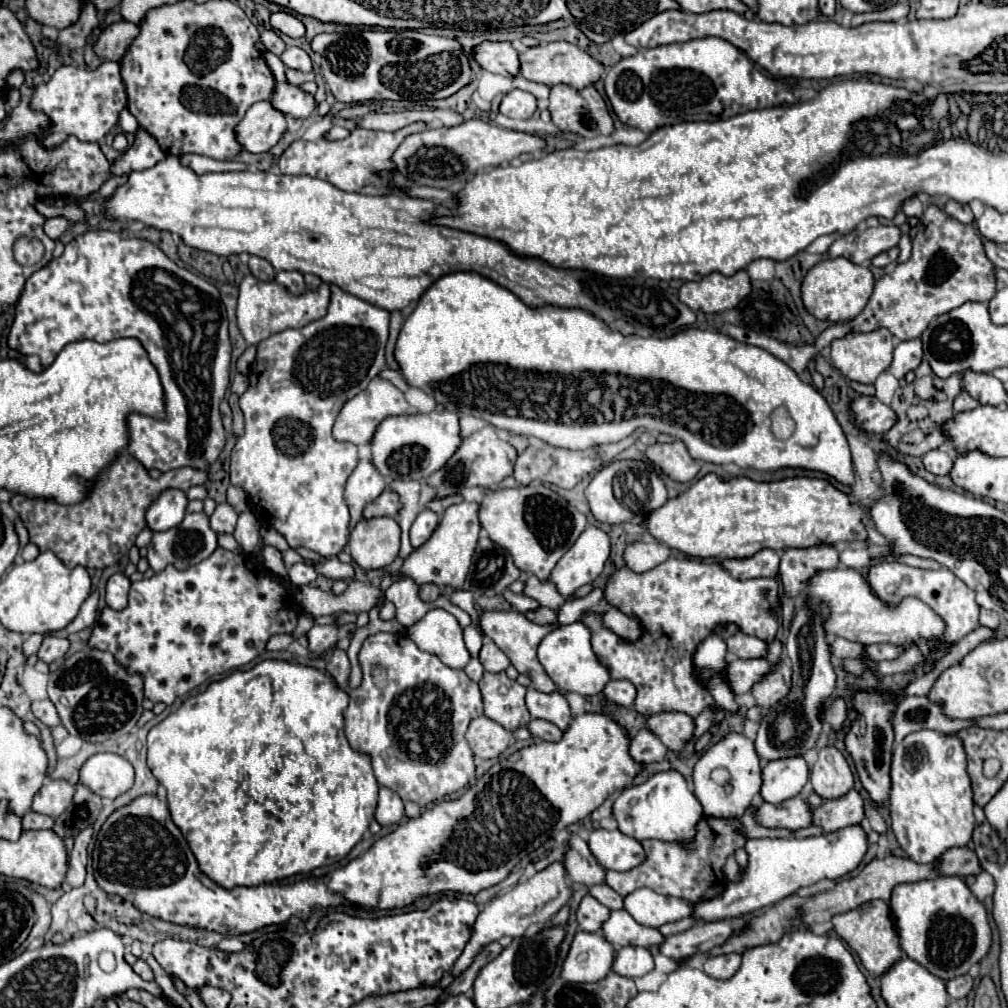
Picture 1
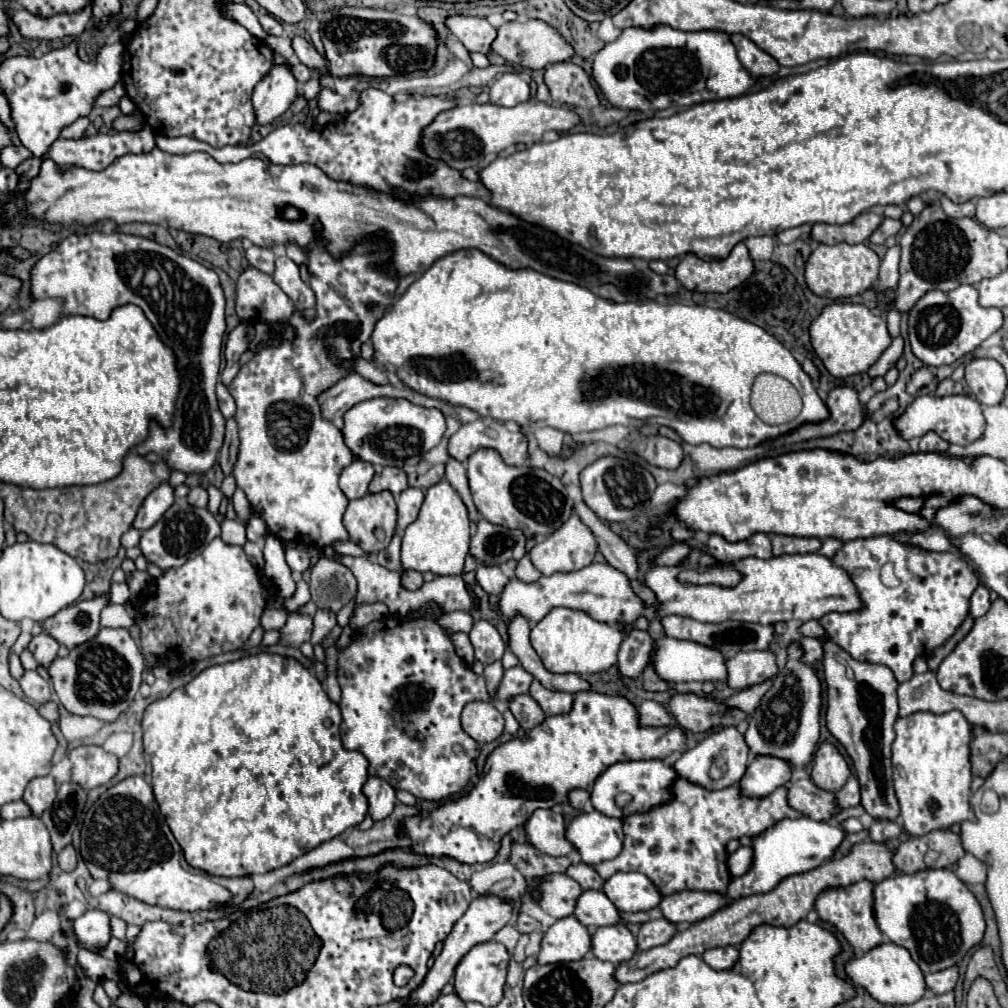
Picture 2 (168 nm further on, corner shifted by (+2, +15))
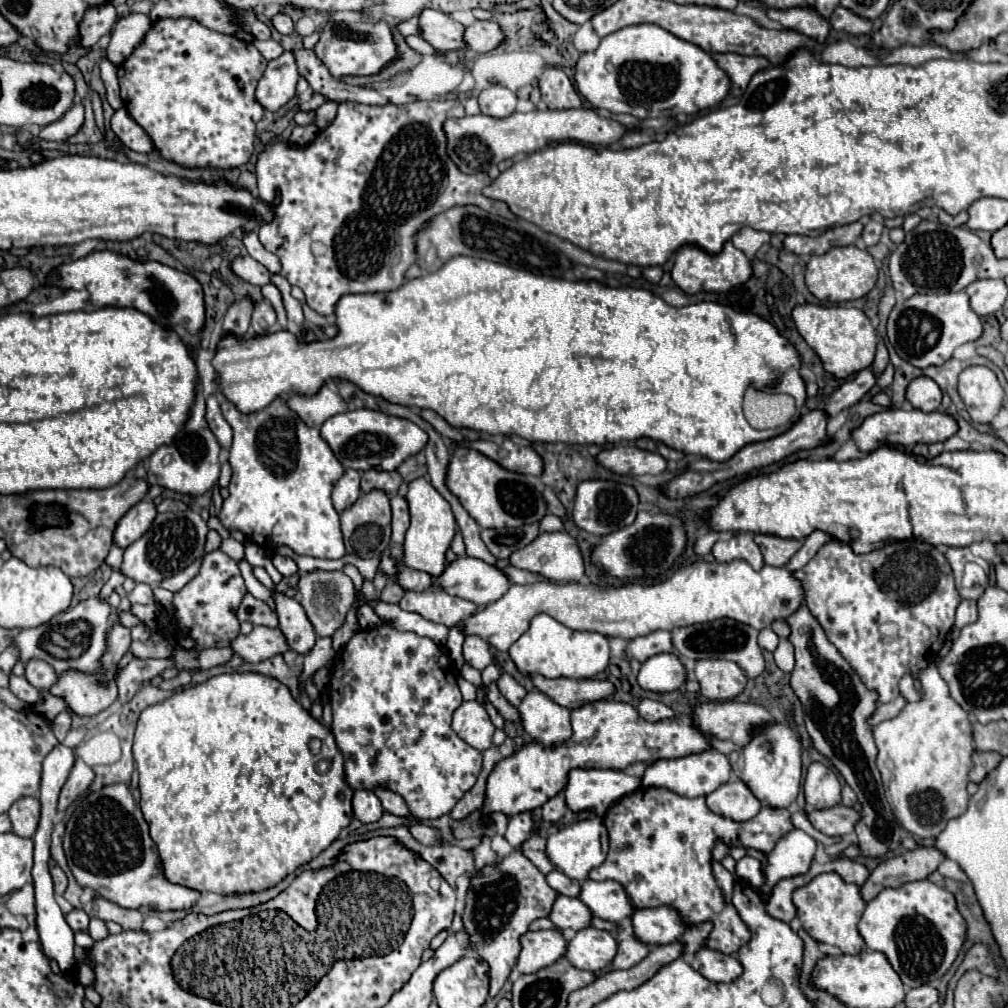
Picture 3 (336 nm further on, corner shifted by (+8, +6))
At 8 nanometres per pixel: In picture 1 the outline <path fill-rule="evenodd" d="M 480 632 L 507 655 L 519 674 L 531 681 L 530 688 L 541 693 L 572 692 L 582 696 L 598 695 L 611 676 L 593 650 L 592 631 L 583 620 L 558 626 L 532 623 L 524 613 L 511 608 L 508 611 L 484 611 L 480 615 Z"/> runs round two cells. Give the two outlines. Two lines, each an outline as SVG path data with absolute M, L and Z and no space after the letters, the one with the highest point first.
M511 608L508 611L484 611L482 615L480 615L479 628L485 639L493 640L497 647L507 655L510 664L517 669L517 672L530 679L530 688L548 694L561 691L558 685L549 678L547 672L543 670L537 658L539 643L541 643L541 640L551 633L556 626L537 625L537 623L529 621L524 613L519 613L519 611Z
M583 620L567 625L556 626L538 645L537 658L549 678L565 692L582 696L598 695L609 683L611 676L606 667L593 650L592 631Z

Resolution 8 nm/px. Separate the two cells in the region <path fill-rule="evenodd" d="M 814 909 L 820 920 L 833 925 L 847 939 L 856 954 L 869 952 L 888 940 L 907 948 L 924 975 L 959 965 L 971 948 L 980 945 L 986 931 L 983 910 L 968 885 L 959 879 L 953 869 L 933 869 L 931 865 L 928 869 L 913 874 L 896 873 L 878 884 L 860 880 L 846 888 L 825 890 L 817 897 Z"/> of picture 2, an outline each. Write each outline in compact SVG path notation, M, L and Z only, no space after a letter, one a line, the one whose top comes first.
M928 869L913 874L896 873L874 884L874 916L885 940L907 948L924 975L959 965L971 948L980 945L986 931L985 917L977 898L953 869Z
M860 880L846 888L832 888L825 890L815 902L815 910L820 920L833 925L848 943L851 944L856 954L862 954L873 950L884 940L884 934L878 928L874 916L874 883L869 880Z

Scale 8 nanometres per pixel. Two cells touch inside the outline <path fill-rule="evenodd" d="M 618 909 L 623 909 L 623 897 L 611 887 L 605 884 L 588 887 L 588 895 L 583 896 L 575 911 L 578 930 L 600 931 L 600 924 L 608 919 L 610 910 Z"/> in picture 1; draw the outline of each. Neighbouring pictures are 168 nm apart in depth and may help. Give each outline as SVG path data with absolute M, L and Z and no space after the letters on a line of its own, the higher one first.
M596 884L588 887L588 895L597 899L601 905L604 905L609 910L623 909L623 897L612 891L608 885Z
M585 895L580 900L575 915L578 930L594 933L594 931L600 931L600 924L603 924L603 920L608 919L610 910L591 895Z

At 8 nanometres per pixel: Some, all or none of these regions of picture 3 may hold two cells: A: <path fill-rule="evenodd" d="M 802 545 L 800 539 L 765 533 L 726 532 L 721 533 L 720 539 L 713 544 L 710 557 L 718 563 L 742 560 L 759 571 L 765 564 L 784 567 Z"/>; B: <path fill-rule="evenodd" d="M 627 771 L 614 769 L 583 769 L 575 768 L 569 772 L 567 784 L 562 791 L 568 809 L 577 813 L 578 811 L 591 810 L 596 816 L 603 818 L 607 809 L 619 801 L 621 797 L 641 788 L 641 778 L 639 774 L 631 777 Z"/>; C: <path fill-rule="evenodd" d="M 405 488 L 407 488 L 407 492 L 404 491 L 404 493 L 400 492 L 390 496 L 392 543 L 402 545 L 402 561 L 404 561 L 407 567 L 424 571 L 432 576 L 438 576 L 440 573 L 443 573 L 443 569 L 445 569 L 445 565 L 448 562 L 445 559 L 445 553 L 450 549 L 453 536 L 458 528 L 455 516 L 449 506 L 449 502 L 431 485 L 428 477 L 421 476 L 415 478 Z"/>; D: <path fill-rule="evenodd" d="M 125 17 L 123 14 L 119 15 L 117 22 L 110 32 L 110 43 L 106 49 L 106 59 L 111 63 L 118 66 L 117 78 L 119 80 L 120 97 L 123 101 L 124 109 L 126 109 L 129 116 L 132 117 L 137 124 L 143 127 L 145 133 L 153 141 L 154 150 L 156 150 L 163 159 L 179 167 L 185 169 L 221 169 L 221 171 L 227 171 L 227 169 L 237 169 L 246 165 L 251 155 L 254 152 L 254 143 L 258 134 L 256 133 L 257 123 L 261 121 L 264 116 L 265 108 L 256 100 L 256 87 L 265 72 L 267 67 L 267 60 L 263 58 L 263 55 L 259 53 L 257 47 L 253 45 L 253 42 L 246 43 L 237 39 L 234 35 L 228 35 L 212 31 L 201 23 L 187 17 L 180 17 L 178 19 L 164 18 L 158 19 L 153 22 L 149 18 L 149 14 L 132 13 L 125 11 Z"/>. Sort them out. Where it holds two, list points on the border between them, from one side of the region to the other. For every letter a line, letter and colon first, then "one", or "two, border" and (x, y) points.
A: two, border (753, 534), (752, 538), (766, 563)
B: one
C: two, border (403, 493), (402, 495), (408, 506), (409, 523), (402, 544)
D: two, border (153, 22), (142, 40), (122, 63), (117, 65)

